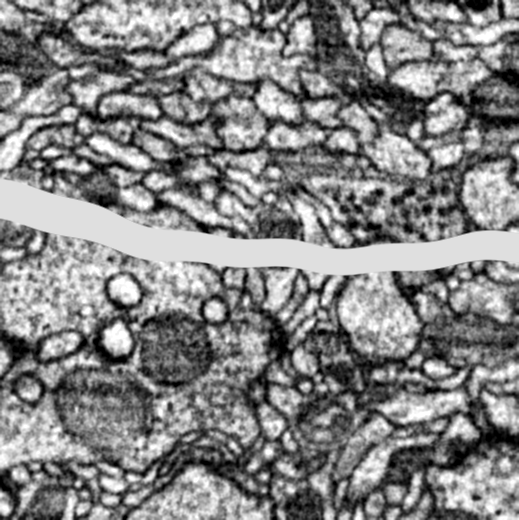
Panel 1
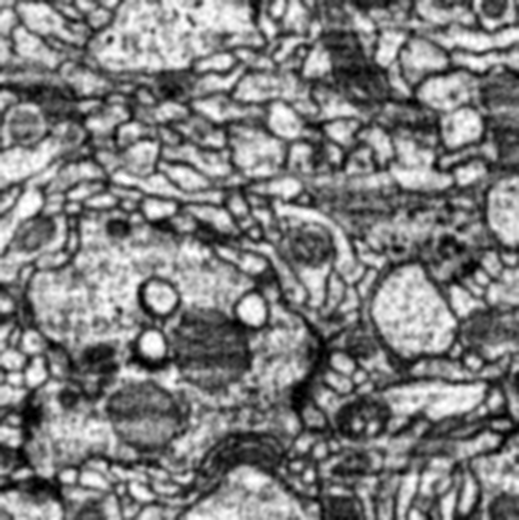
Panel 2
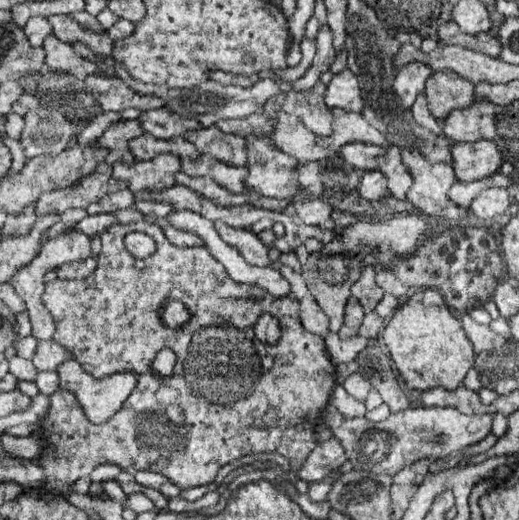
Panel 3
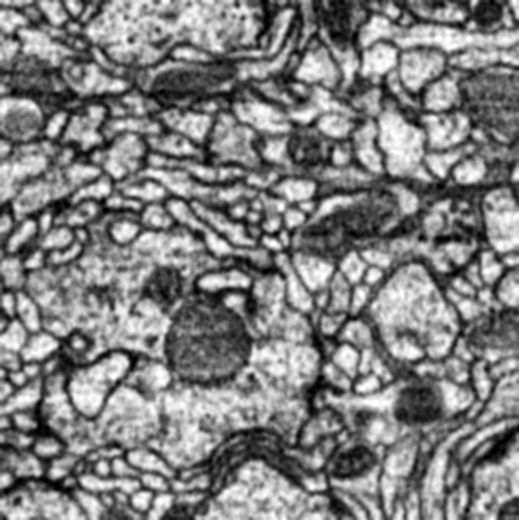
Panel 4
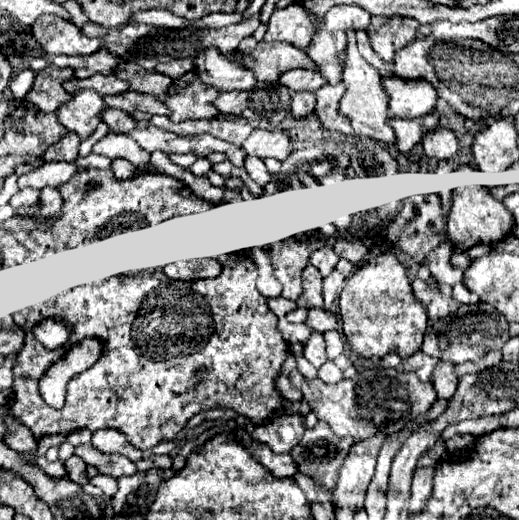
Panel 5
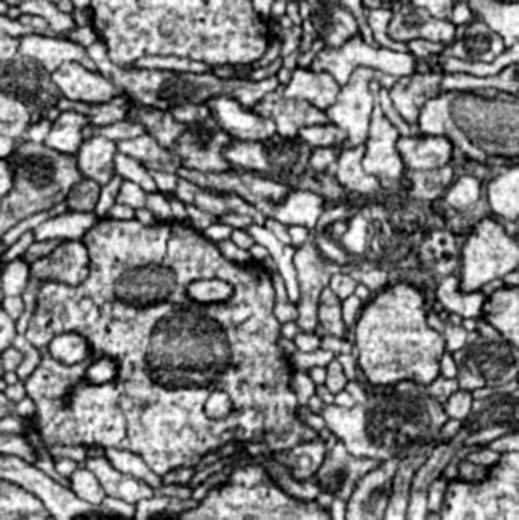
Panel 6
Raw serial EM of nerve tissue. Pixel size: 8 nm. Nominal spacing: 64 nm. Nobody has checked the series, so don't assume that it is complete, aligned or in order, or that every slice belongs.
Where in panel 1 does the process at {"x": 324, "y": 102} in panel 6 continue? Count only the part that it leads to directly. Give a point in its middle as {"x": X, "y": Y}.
{"x": 301, "y": 41}

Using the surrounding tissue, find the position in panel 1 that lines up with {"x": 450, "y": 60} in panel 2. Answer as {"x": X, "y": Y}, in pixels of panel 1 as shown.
{"x": 430, "y": 51}

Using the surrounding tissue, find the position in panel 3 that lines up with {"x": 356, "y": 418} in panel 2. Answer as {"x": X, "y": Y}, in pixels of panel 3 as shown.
{"x": 366, "y": 444}

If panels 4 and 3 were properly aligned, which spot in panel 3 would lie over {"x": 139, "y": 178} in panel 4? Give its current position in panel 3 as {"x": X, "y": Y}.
{"x": 161, "y": 194}

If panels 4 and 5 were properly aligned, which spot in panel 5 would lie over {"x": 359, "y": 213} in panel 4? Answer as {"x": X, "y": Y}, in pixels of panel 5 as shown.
{"x": 324, "y": 172}

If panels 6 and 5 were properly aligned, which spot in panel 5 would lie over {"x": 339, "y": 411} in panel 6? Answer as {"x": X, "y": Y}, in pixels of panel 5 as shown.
{"x": 323, "y": 384}

